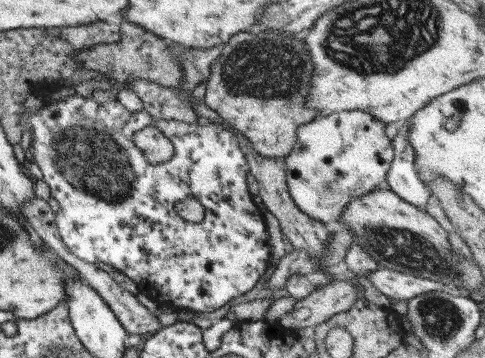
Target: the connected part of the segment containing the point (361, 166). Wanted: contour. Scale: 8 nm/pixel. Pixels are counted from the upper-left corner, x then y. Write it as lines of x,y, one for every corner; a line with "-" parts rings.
355,109
332,113
326,117
316,117
297,129
296,145
285,159
287,186
291,199
311,218
325,224
336,221
336,225
340,223
338,227
342,227
340,216
349,201
375,190
380,185
386,185
385,175
393,158
393,142
386,135
385,124
373,115

